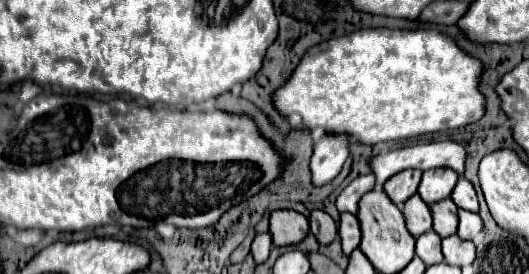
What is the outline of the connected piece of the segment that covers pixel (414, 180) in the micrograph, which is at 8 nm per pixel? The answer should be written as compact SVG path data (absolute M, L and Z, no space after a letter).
M405 169L393 177L389 177L383 183L385 193L389 195L389 199L393 199L393 203L397 203L397 207L403 207L403 203L417 193L421 181L421 171L419 169Z

